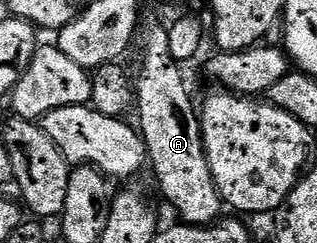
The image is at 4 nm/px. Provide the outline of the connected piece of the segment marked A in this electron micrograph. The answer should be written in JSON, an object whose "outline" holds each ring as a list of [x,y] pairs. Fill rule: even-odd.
{"outline":[[[144,25],[141,30],[141,42],[143,38],[143,51],[139,54],[139,78],[134,79],[133,85],[135,87],[135,104],[134,109],[139,110],[139,122],[137,121],[137,129],[143,136],[143,142],[147,146],[147,156],[149,159],[149,170],[155,173],[155,182],[159,185],[161,193],[167,197],[167,202],[180,214],[182,221],[188,226],[213,226],[216,222],[220,221],[224,217],[223,210],[225,211],[225,203],[223,197],[219,195],[219,189],[217,184],[213,180],[213,174],[209,168],[209,162],[203,151],[203,130],[199,126],[199,115],[197,113],[197,106],[191,103],[191,94],[187,91],[187,82],[183,79],[184,67],[180,63],[176,62],[173,52],[169,52],[169,29],[164,26],[147,26]]]}

